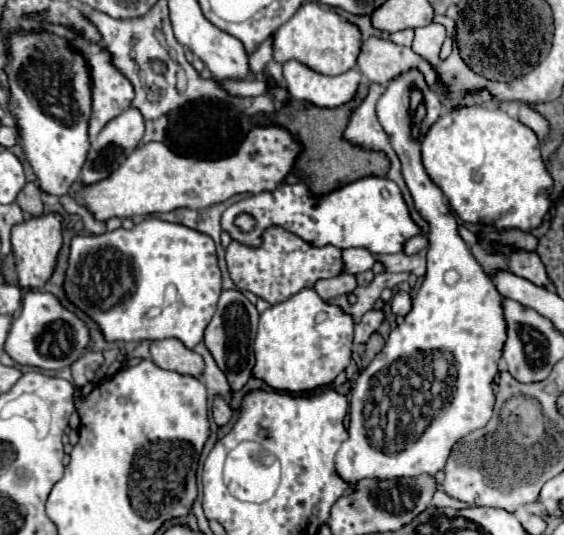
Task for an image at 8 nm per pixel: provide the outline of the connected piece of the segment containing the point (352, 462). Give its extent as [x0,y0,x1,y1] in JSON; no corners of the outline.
[336,68,504,486]

